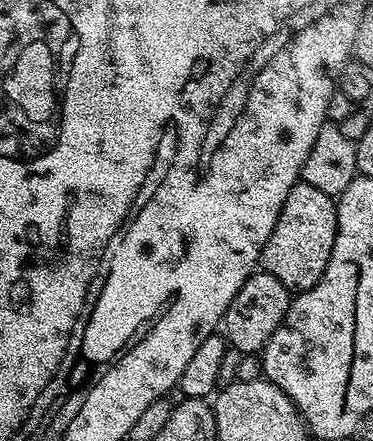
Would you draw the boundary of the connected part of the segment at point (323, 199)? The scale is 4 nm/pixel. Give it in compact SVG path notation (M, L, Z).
M298 180L287 192L271 236L265 241L259 259L264 273L275 276L290 292L309 290L321 279L335 244L337 207L330 195Z

